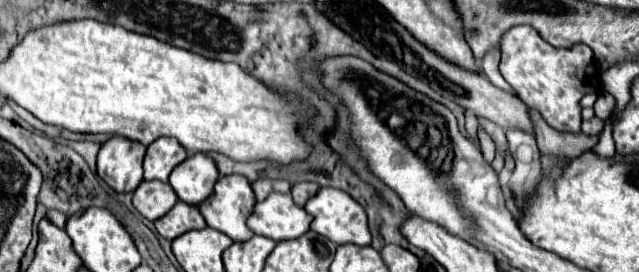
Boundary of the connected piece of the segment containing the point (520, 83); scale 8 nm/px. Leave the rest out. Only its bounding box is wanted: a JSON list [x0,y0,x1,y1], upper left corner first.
[498,25,600,133]

